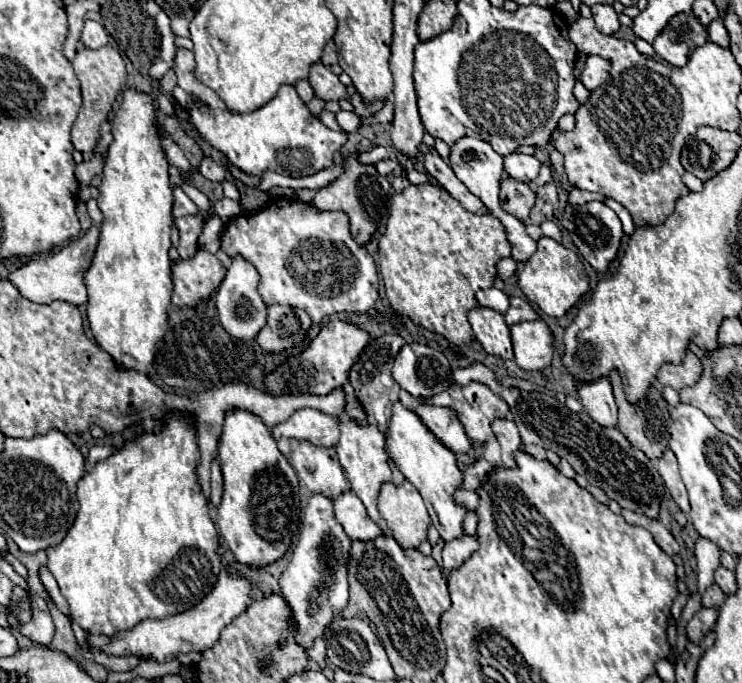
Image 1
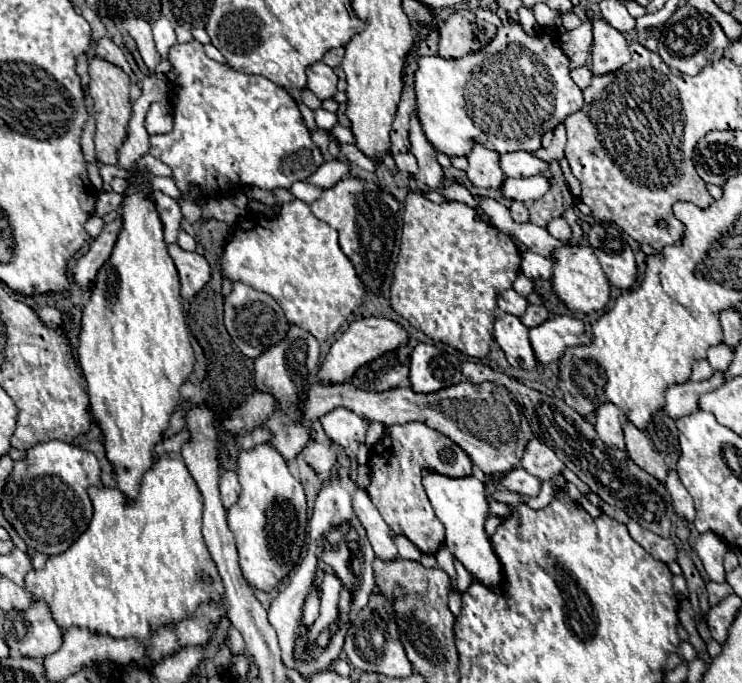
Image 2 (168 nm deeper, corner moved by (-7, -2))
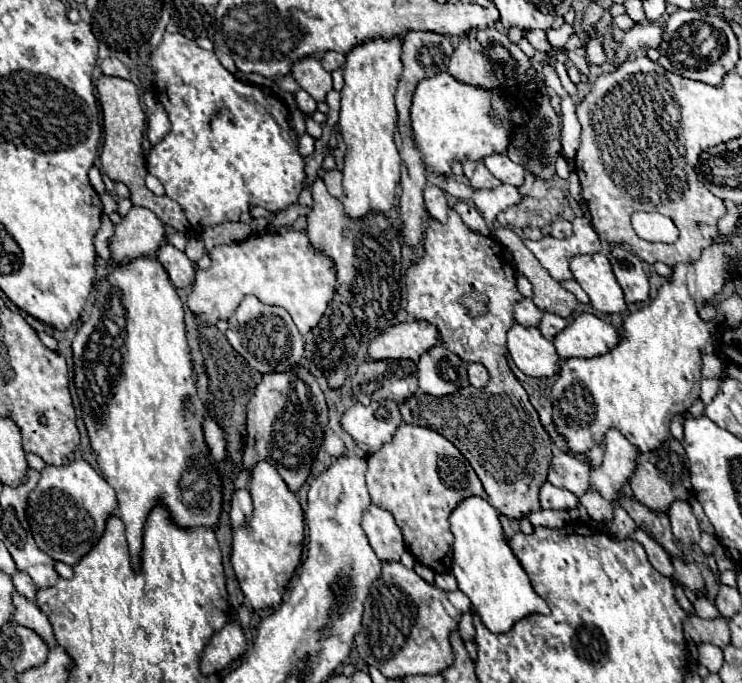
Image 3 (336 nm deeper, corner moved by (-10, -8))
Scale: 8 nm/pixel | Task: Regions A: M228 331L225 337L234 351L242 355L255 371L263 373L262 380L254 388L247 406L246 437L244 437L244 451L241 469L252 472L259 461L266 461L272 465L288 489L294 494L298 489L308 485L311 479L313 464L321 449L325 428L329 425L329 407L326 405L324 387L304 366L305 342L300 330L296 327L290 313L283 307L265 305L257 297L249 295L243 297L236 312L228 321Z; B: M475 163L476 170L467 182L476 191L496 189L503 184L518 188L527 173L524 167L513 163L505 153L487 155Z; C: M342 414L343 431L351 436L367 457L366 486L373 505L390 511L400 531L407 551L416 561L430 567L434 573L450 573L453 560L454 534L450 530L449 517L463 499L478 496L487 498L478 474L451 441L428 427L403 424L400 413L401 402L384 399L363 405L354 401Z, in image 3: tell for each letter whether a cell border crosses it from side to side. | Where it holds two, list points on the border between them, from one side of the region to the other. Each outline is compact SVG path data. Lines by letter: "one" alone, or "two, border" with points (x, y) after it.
A: two, border (303, 365), (294, 366), (289, 370), (263, 374)
B: two, border (481, 159), (485, 167), (502, 184)
C: two, border (403, 424), (393, 433), (389, 441), (368, 455)

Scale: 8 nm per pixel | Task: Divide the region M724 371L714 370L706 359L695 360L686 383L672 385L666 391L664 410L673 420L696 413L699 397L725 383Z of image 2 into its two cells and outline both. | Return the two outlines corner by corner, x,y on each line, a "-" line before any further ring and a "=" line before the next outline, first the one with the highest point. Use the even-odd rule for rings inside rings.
706,359
695,360
694,365
692,365
692,373
689,376
689,381
703,381
704,379
709,379
713,375
714,369
711,365
708,365
=
714,370
709,379
695,382
687,380
686,383
672,385
666,391
666,402
664,410
673,420
680,419
684,415
696,413
699,409
699,397
705,393
718,389
725,383
724,371

